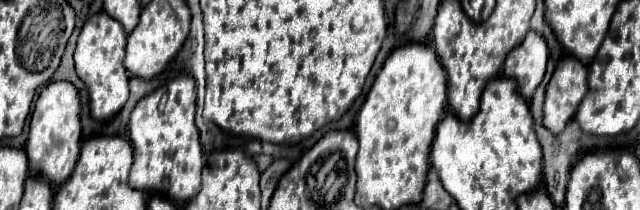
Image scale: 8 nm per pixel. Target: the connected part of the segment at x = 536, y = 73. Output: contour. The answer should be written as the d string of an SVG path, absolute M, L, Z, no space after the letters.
M529 31L521 45L517 45L505 59L503 75L517 81L517 93L531 101L535 89L543 81L547 67L547 45L545 39Z

